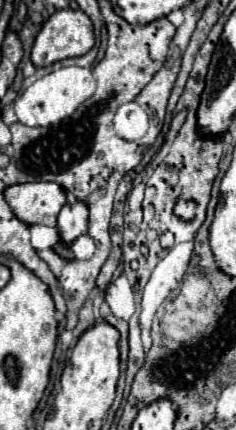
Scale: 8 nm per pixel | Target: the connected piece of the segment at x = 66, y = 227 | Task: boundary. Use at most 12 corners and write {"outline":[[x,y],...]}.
{"outline":[[64,205],[56,227],[70,247],[88,231],[88,207]]}

